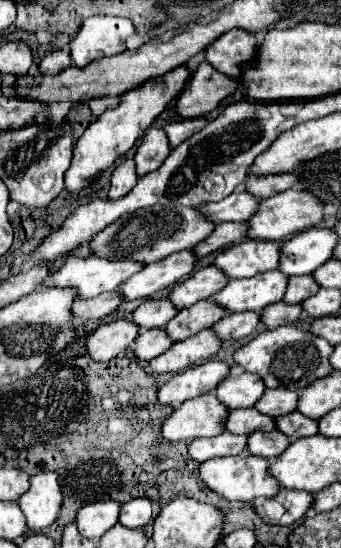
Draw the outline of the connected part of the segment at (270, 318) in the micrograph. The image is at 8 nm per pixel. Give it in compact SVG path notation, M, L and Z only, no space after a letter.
M279 301L279 303L273 303L273 305L263 309L261 323L267 329L275 329L275 327L281 327L281 325L293 325L301 315L303 315L301 303L289 305L285 301Z

